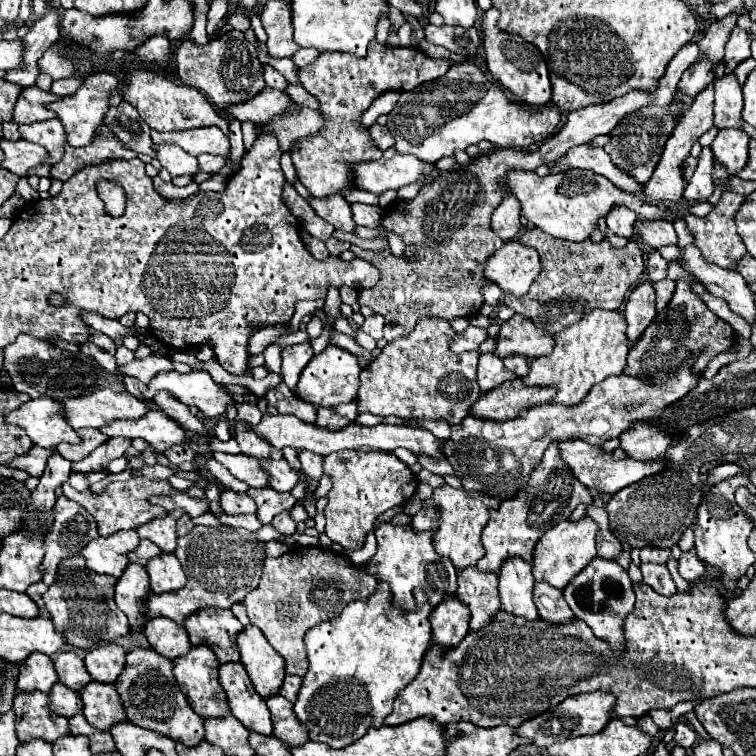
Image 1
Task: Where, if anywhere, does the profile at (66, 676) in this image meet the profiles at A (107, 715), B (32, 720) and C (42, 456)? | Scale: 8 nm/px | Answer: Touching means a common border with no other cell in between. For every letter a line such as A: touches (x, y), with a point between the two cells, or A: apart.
A: touches (86, 684)
B: apart
C: apart

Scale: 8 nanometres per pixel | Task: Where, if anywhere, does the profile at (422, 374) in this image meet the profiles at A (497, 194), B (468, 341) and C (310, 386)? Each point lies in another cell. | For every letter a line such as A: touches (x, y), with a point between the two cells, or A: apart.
A: touches (416, 324)
B: touches (460, 352)
C: touches (359, 385)

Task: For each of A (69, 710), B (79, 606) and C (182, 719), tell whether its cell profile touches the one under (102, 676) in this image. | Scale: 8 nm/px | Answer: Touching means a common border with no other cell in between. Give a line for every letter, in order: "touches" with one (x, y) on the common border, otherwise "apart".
A: apart
B: touches (99, 645)
C: touches (123, 669)

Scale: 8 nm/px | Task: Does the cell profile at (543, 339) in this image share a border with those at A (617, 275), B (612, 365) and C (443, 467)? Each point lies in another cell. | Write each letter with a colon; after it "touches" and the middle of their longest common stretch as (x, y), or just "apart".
A: touches (534, 324)
B: touches (547, 353)
C: apart

